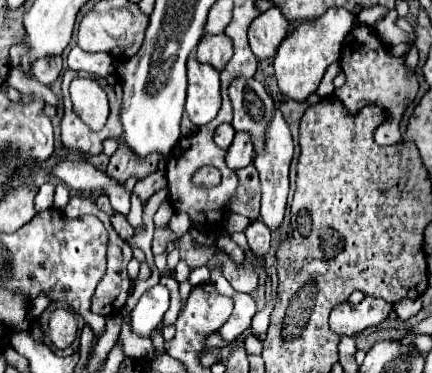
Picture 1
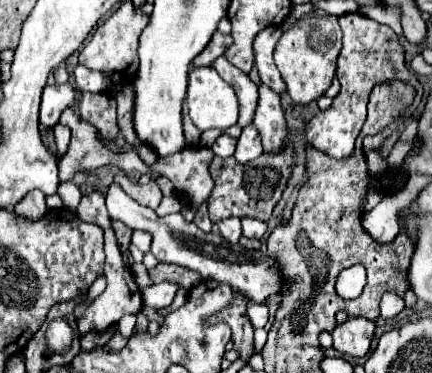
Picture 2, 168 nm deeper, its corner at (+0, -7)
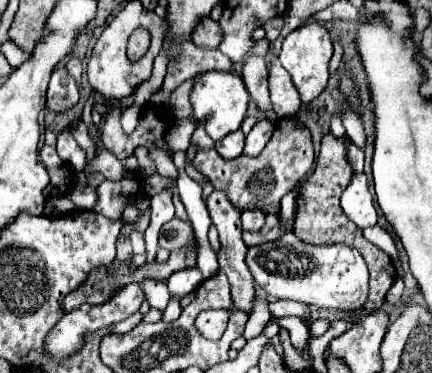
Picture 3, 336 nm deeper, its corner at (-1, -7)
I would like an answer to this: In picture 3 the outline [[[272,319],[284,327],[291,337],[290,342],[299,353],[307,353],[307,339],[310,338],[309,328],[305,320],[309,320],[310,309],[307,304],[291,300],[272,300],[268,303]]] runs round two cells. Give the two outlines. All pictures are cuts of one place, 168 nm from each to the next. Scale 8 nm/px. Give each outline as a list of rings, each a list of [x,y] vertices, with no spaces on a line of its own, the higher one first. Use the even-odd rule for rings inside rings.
[[[272,300],[268,303],[272,318],[284,318],[288,316],[309,320],[310,309],[307,304],[291,300]]]
[[[288,316],[284,318],[272,318],[279,325],[284,327],[291,337],[290,342],[295,350],[299,353],[307,353],[307,339],[310,338],[309,328],[305,325],[304,320],[295,316]]]

